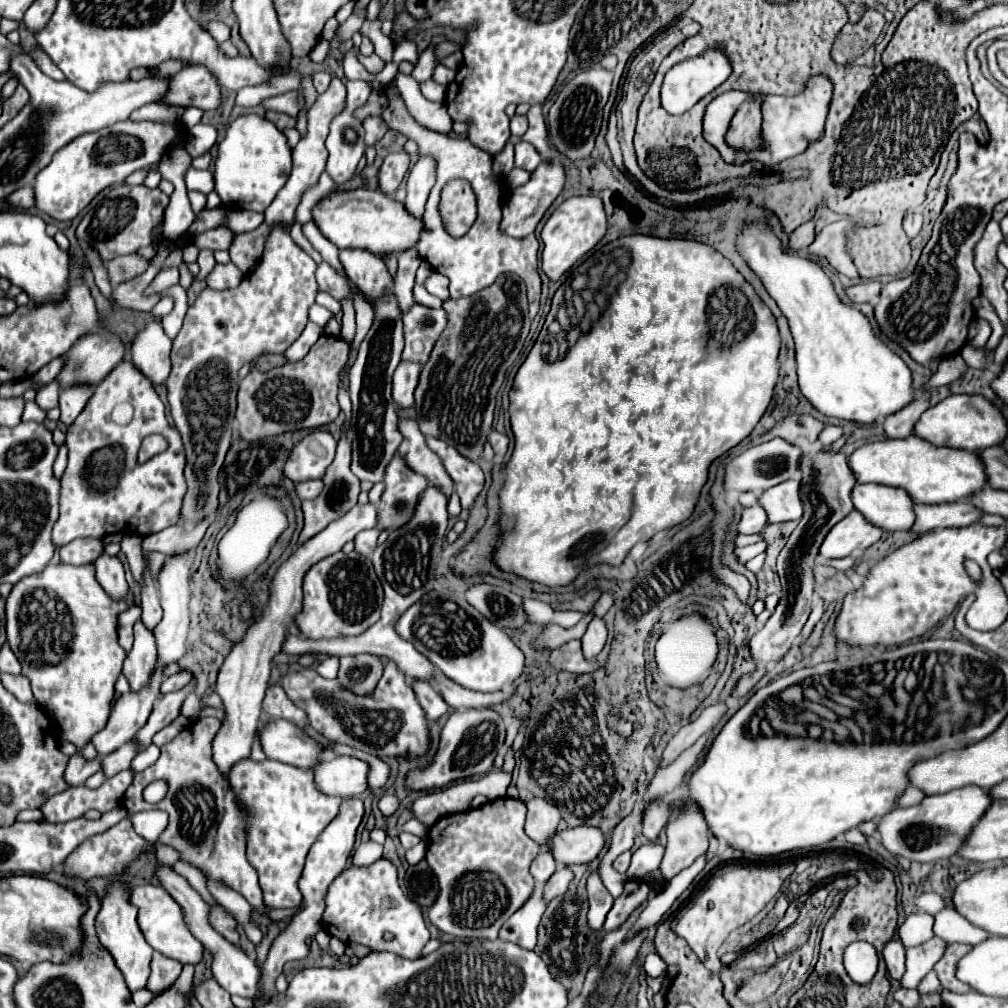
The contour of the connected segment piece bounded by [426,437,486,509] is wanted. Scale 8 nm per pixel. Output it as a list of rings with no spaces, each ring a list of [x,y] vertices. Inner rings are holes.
[[[428,437],[426,443],[442,459],[442,465],[444,465],[446,473],[452,477],[454,491],[460,497],[462,509],[470,509],[474,505],[474,501],[478,499],[480,491],[484,489],[484,483],[486,483],[480,465],[468,461],[452,445],[448,445],[440,439]]]

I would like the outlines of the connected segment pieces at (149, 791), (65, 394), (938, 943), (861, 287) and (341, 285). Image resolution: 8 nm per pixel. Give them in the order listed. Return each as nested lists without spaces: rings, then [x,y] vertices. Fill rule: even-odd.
[[[154,781],[146,787],[144,791],[144,799],[150,803],[156,803],[158,799],[162,799],[166,795],[166,783],[164,781]]]
[[[86,385],[62,389],[60,391],[60,411],[62,411],[60,421],[64,425],[72,425],[76,421],[76,417],[82,413],[82,409],[92,393],[94,393],[94,387],[86,387]]]
[[[932,937],[930,941],[906,951],[906,973],[900,981],[902,989],[916,989],[922,977],[932,971],[932,967],[942,959],[946,943],[940,937]]]
[[[864,281],[864,283],[858,283],[854,287],[848,287],[846,293],[854,303],[872,303],[872,305],[876,305],[878,297],[880,297],[880,289],[882,289],[880,281]]]
[[[320,263],[318,271],[316,271],[316,281],[320,291],[330,293],[336,301],[344,301],[344,299],[352,299],[350,297],[350,281],[346,275],[338,273],[336,269],[330,269],[330,265]]]

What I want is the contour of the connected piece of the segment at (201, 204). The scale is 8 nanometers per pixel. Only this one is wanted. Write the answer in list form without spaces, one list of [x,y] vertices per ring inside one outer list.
[[[189,191],[188,197],[192,210],[196,215],[205,208],[207,196],[203,193],[200,193],[199,191]]]

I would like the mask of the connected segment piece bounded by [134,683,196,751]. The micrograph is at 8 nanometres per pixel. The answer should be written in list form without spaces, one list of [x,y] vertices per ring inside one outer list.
[[[196,683],[176,691],[176,693],[168,693],[168,695],[162,695],[156,703],[154,703],[154,709],[146,721],[146,725],[134,735],[134,741],[140,745],[140,751],[146,749],[150,743],[152,743],[152,737],[162,729],[166,727],[168,723],[172,723],[176,717],[178,717],[178,711],[180,711],[180,705],[184,701],[184,697],[194,691]]]

